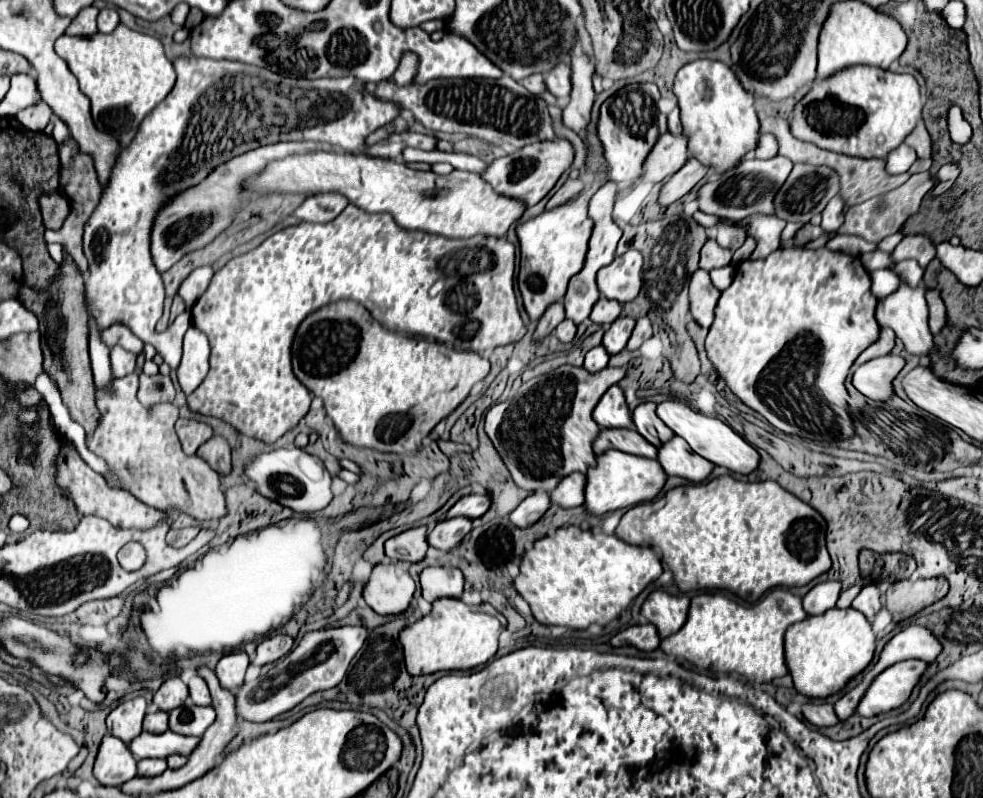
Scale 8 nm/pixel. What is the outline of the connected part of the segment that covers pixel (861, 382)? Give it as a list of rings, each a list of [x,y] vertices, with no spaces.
[[[888,353],[860,365],[852,377],[852,385],[872,401],[886,401],[892,397],[892,379],[904,367],[900,355]]]

